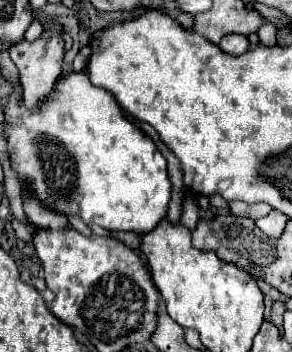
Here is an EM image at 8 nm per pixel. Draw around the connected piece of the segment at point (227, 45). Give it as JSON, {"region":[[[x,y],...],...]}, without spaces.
{"region":[[[227,34],[219,42],[219,48],[227,54],[245,54],[249,50],[249,40],[243,34]]]}

